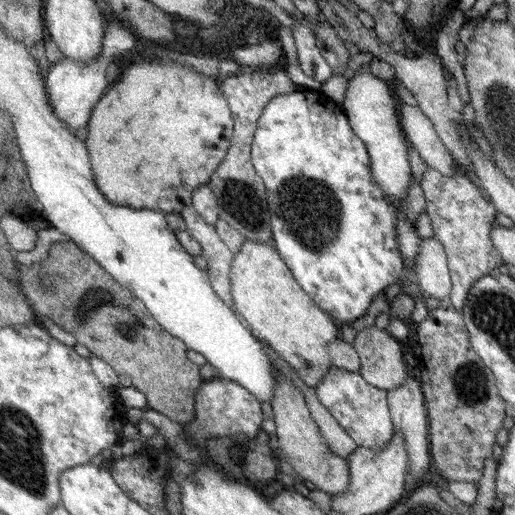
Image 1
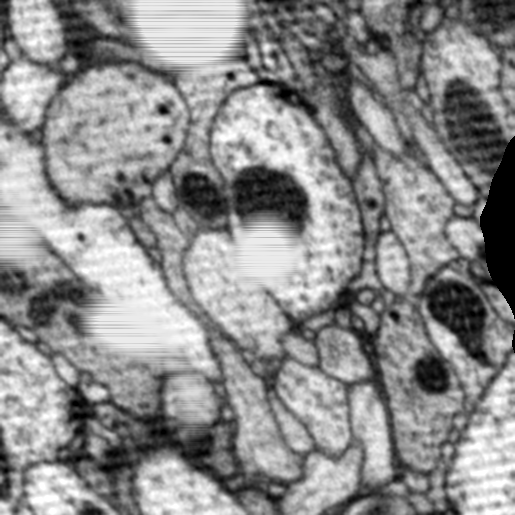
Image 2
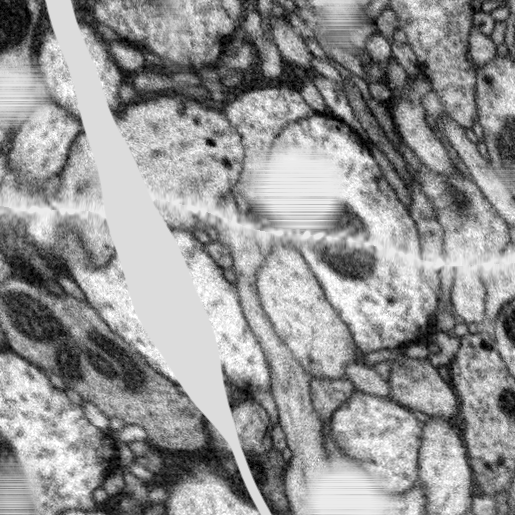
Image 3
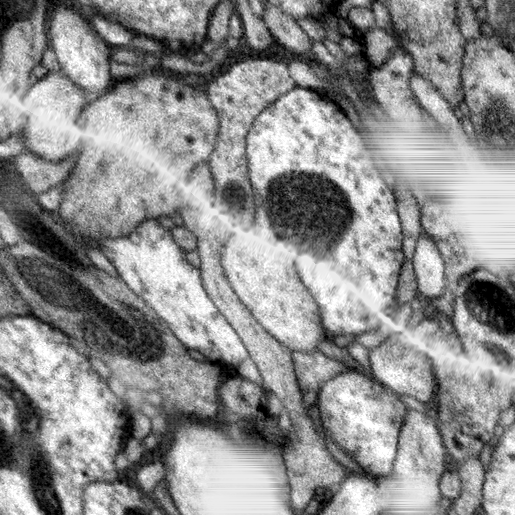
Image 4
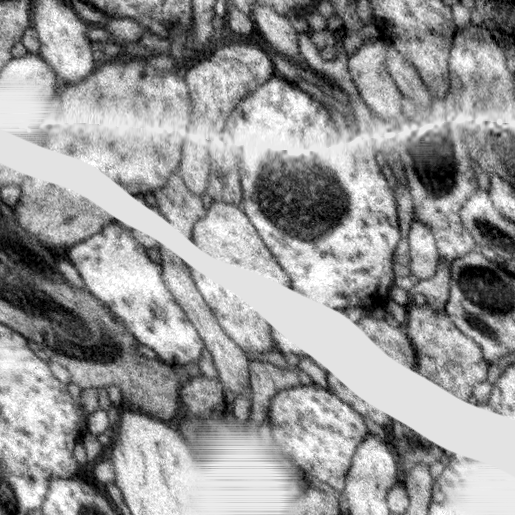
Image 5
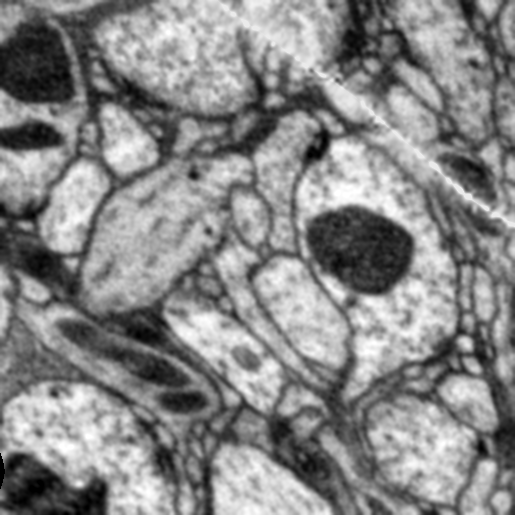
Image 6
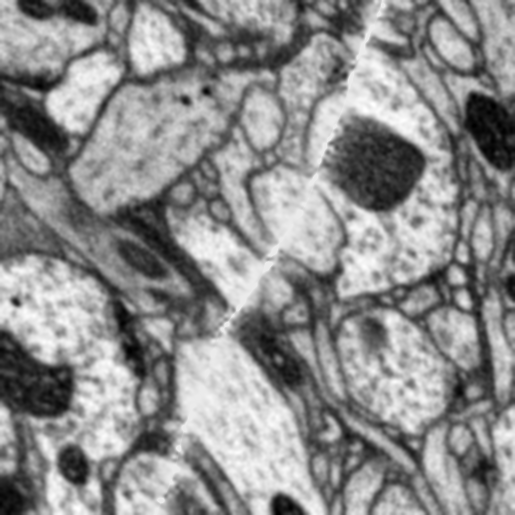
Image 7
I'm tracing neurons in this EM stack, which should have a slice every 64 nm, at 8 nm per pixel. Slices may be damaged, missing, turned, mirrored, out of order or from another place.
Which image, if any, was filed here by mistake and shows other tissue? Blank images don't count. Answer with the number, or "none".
none

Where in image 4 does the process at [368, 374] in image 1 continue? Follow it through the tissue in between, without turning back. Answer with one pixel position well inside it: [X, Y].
[408, 373]

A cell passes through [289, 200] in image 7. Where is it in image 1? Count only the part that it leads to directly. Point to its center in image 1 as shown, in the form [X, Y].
[285, 318]

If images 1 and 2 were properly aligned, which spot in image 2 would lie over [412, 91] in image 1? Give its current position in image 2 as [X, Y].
[370, 84]

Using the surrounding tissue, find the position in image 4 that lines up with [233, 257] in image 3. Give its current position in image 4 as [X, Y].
[201, 241]

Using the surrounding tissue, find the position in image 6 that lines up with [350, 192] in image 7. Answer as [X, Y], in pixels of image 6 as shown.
[347, 280]

